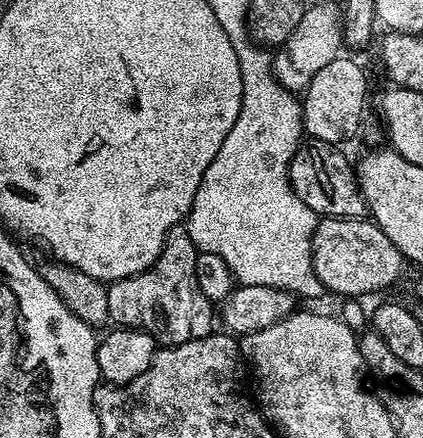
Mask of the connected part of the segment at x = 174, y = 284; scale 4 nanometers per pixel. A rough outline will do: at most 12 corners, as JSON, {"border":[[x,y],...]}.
{"border":[[187,228],[108,285],[108,316],[171,347],[213,332]]}

